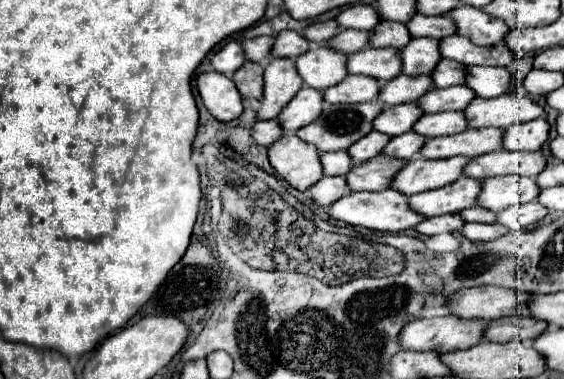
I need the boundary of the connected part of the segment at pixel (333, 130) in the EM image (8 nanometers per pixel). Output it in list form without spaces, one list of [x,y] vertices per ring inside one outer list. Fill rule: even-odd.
[[[368,101],[368,103],[358,103],[358,105],[330,105],[330,103],[324,103],[320,117],[316,121],[312,121],[310,125],[298,129],[296,135],[306,143],[316,145],[316,149],[320,153],[346,151],[352,143],[356,143],[358,139],[362,139],[364,135],[368,135],[372,131],[372,121],[382,111],[382,107],[384,105],[378,103],[378,101]]]

